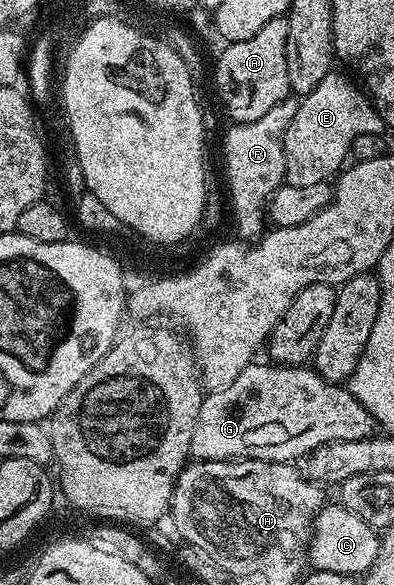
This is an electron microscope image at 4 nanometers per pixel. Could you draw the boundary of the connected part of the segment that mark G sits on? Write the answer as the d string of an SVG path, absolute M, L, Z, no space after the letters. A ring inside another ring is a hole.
M250 364L235 376L227 388L206 393L201 400L199 420L191 436L190 455L203 462L224 458L254 458L264 462L288 462L304 459L325 443L359 440L376 435L378 424L352 391L327 381L316 369L304 365L282 366Z

